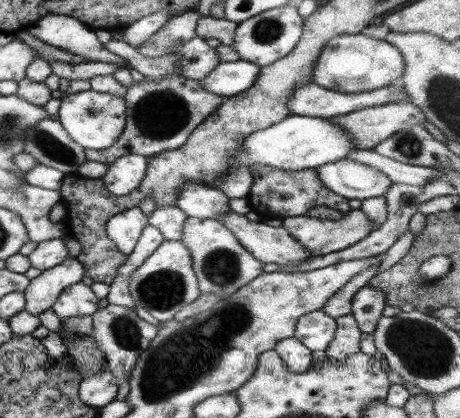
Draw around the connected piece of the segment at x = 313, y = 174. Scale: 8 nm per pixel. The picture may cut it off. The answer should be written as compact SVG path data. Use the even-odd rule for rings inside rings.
M252 165L250 168L251 175L253 175L253 183L247 199L252 205L253 211L259 214L267 214L267 216L271 214L271 218L277 216L279 219L284 219L306 215L311 207L316 206L331 207L331 209L342 213L347 213L351 210L348 199L329 190L321 182L316 169L287 171L261 165Z

